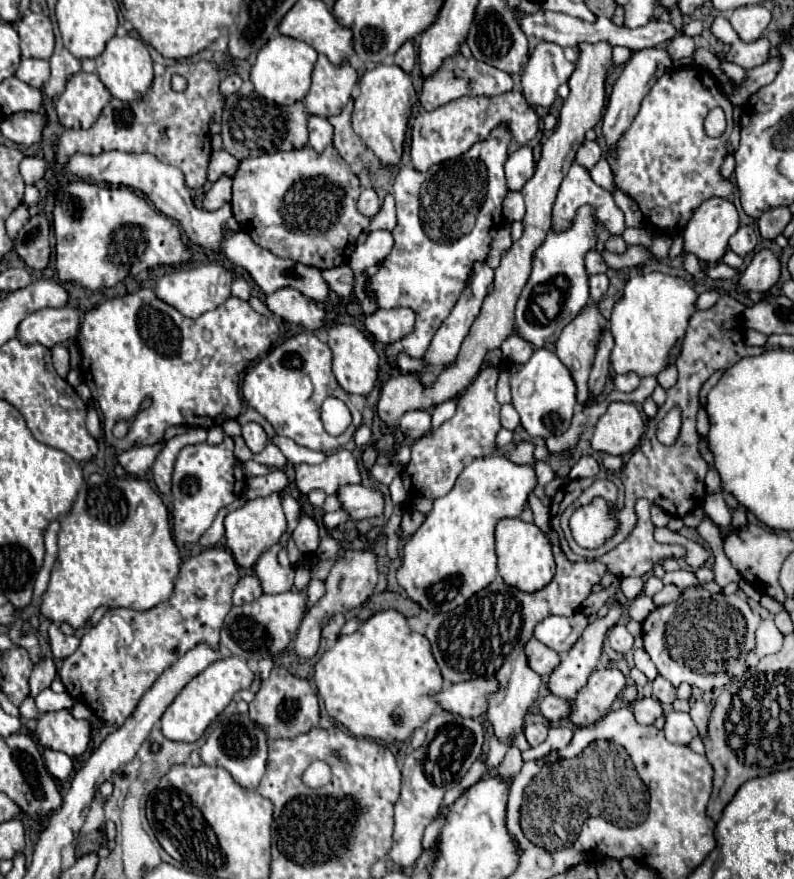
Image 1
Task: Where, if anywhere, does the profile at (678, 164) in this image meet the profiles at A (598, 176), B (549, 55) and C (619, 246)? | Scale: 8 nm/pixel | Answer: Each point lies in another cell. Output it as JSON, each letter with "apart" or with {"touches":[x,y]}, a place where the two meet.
{"A":{"touches":[612,171]},"B":"apart","C":"apart"}

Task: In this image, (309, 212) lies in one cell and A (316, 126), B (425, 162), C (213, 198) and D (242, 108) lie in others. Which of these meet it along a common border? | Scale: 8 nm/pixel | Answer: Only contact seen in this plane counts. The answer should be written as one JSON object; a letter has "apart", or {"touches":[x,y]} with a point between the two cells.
{"A":{"touches":[317,150]},"B":"apart","C":{"touches":[231,188]},"D":{"touches":[273,152]}}

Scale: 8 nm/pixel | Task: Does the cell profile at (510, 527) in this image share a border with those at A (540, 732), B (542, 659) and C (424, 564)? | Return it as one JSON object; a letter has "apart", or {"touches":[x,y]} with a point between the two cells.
{"A":"apart","B":"apart","C":{"touches":[495,540]}}

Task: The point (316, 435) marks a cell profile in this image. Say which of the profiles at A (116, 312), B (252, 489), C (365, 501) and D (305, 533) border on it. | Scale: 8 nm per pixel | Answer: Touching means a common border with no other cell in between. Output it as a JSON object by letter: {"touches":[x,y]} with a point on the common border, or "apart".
{"A":{"touches":[247,369]},"B":"apart","C":"apart","D":"apart"}

